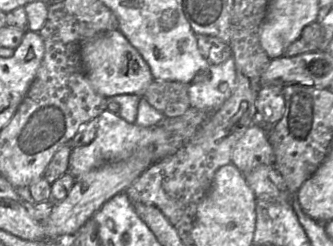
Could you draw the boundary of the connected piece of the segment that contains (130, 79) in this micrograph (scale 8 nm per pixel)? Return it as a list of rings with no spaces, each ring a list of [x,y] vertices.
[[[119,30],[107,31],[84,41],[81,45],[80,56],[89,82],[103,97],[120,94],[142,96],[154,80],[146,61]]]

